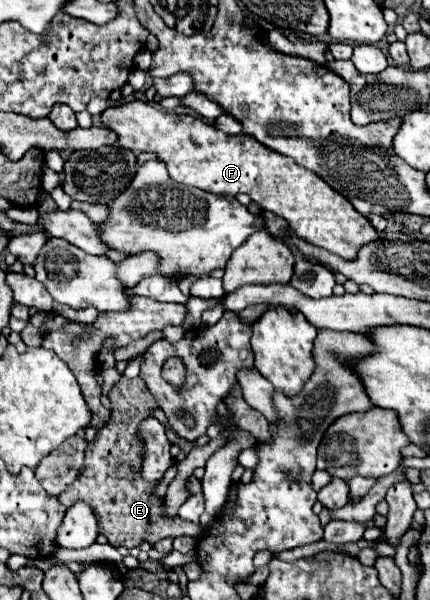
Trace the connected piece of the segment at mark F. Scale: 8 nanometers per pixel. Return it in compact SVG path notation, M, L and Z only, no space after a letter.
M143 100L105 108L101 112L101 122L119 136L121 148L133 150L135 154L157 154L157 158L165 162L169 176L175 182L213 194L247 194L263 210L285 218L295 236L345 260L353 260L357 248L365 242L377 240L377 230L363 214L353 210L345 196L317 178L317 174L311 170L299 168L291 158L261 146L247 134L229 136L201 118L161 112Z

